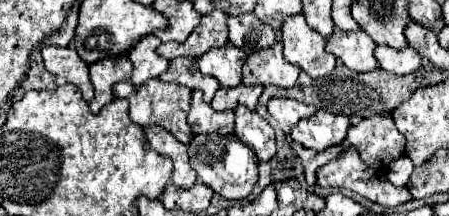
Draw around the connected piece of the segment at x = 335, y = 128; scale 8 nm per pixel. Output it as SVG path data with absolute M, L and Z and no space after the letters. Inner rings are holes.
M317 111L313 117L301 119L291 129L291 137L295 143L299 143L307 149L323 151L331 145L339 145L341 141L345 141L349 125L351 125L351 121L347 115Z

